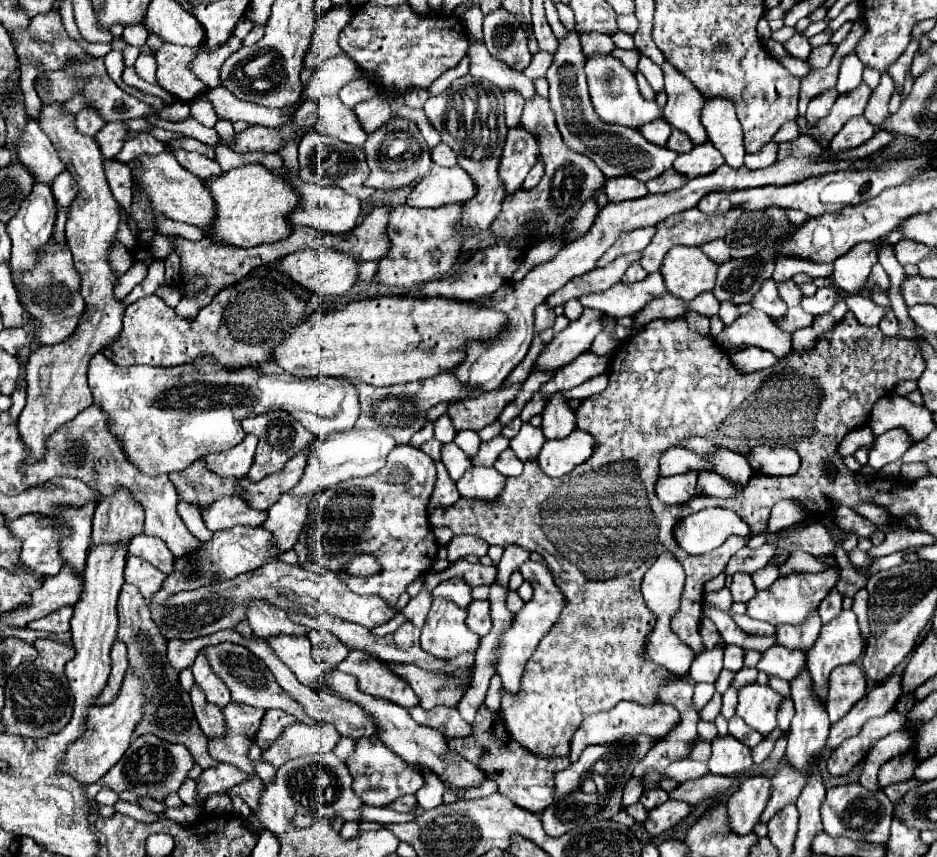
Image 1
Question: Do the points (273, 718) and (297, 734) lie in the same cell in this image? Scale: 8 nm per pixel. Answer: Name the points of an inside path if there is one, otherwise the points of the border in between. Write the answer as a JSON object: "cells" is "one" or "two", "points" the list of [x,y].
{"cells":"two","points":[[262,749],[268,749],[273,742],[276,742],[277,738],[281,737],[283,730],[287,729],[287,726],[298,723]]}

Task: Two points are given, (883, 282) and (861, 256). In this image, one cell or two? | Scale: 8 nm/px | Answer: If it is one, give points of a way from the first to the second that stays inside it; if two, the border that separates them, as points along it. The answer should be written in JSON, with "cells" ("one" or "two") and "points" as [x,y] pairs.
{"cells":"two","points":[[858,295],[860,291],[864,289],[864,287],[866,287],[866,283],[868,277],[870,276],[872,267],[878,261]]}

